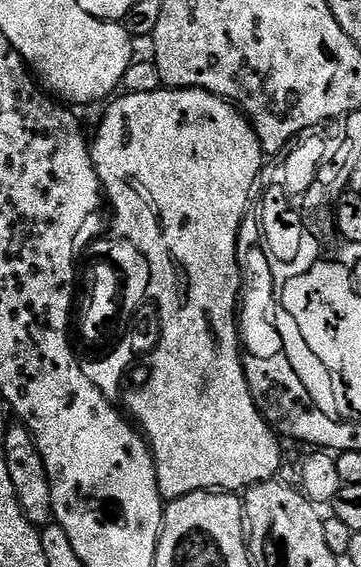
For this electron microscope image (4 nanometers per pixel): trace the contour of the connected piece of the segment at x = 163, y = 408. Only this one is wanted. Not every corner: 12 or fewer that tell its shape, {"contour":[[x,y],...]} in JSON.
{"contour":[[204,88],[118,95],[91,155],[161,320],[123,404],[162,501],[281,468],[237,239],[263,153]]}

